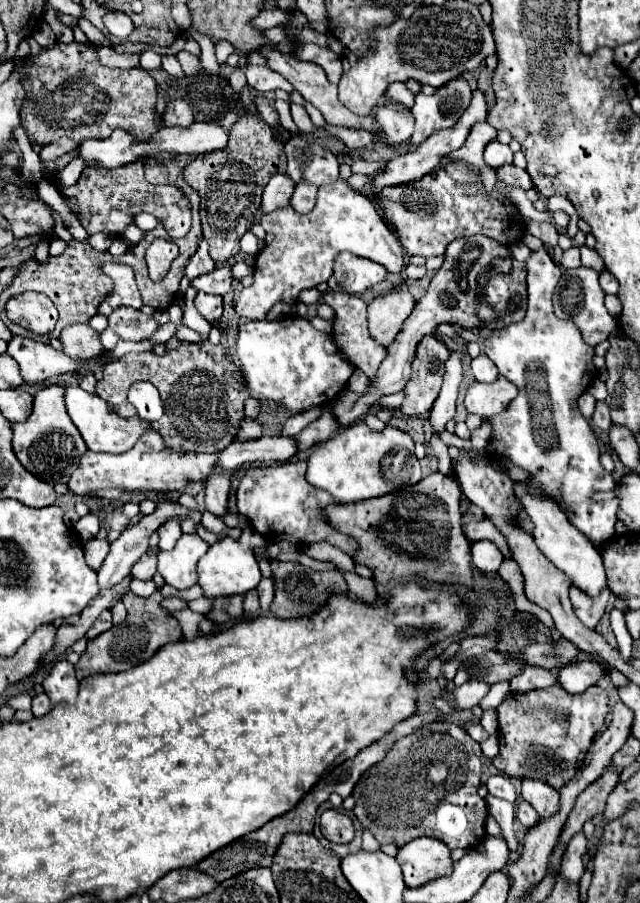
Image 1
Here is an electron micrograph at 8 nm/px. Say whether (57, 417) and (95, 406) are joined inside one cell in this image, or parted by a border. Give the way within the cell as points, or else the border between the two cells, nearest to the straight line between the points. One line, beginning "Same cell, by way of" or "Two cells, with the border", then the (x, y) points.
Two cells, with the border (66, 387), (64, 400), (67, 413), (71, 417), (71, 421), (77, 426), (83, 441), (87, 444), (88, 450)

